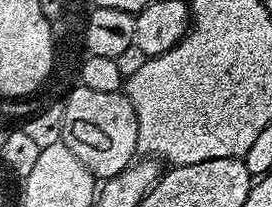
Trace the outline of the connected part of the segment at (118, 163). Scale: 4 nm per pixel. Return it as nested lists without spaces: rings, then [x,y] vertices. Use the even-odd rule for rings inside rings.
[[[78,84],[70,95],[65,96],[64,103],[66,111],[61,141],[65,142],[68,148],[72,148],[72,152],[76,152],[76,160],[80,160],[80,164],[84,164],[84,168],[88,168],[95,179],[115,178],[120,171],[135,161],[138,148],[138,125],[136,112],[125,93],[92,92],[92,88],[84,88]]]

